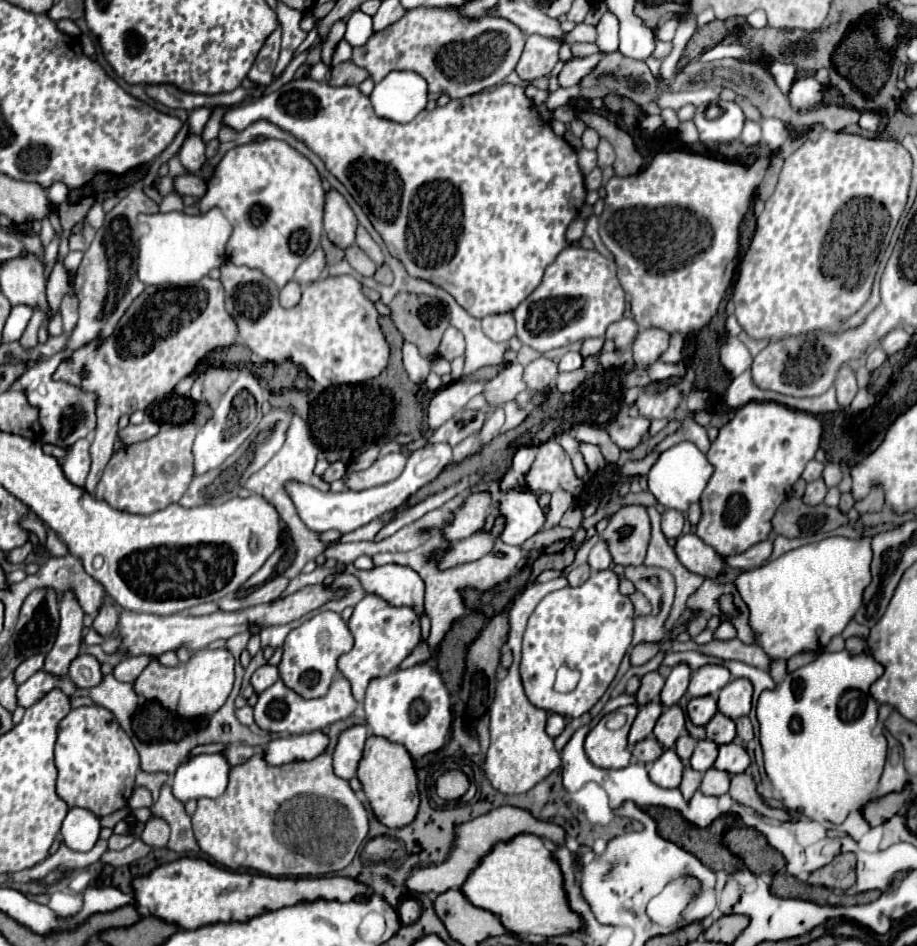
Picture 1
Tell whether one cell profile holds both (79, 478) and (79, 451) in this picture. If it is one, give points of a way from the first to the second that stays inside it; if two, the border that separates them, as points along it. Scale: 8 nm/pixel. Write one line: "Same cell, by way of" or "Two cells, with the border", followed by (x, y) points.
Same cell, by way of (76, 465)

